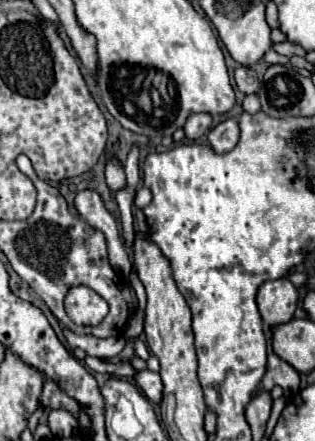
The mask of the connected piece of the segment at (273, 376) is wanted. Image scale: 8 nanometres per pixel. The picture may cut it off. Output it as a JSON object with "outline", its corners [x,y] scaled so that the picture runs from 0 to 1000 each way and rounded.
{"outline":[[[873,803],[848,807],[848,844],[835,853],[835,880],[860,884],[867,875],[892,875],[911,893],[930,893],[949,884],[949,844],[917,830],[905,816],[892,816]]]}

